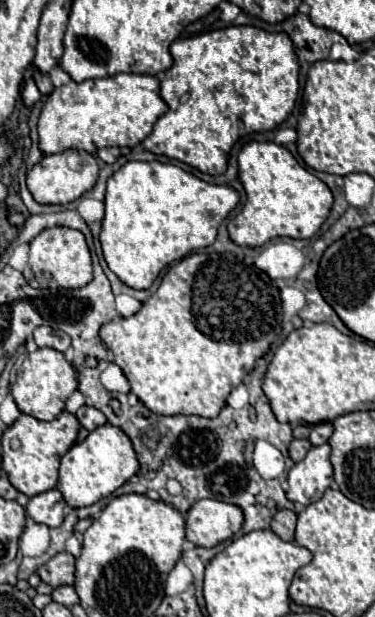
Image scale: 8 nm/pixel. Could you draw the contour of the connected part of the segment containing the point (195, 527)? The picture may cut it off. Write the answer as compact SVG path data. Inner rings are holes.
M200 499L186 513L186 539L198 547L214 547L242 527L242 511L216 499Z

